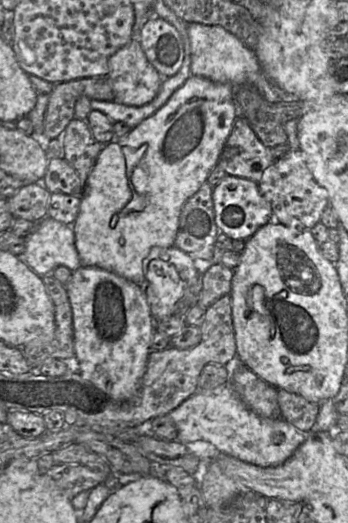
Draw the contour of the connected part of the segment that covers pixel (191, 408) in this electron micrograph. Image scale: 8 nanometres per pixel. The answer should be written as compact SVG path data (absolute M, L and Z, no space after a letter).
M230 381L210 391L198 389L168 414L178 429L178 442L205 441L222 453L261 467L274 467L285 462L310 434L282 418L257 415L243 403Z

